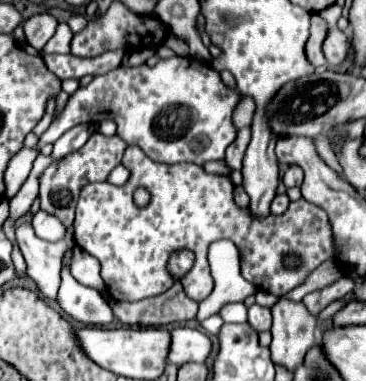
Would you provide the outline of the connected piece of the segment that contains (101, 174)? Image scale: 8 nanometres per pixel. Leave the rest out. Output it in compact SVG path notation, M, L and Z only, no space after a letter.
M93 133L89 137L89 141L79 151L75 151L67 157L61 157L57 163L53 161L39 175L39 203L41 203L41 209L55 215L65 227L73 225L75 205L79 201L81 187L85 187L91 181L107 181L109 173L121 163L121 157L123 157L125 149L127 149L127 143L121 137L117 137L117 135L105 137L101 133Z

